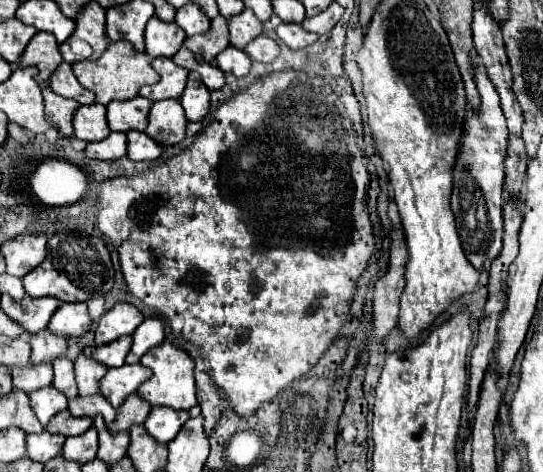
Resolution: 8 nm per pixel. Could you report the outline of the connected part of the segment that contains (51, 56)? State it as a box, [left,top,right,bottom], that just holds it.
[17,33,63,85]

